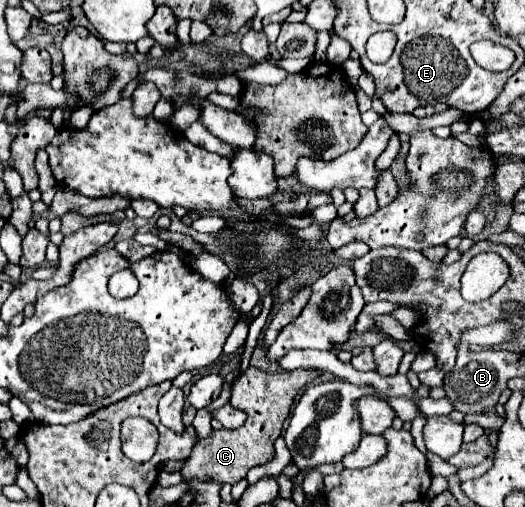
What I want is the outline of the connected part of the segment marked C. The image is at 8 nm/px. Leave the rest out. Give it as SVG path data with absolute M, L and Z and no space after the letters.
M249 367L243 371L233 383L231 405L235 409L243 409L247 413L247 421L239 429L221 429L211 431L209 437L201 439L191 457L185 461L181 475L183 479L213 479L219 483L237 483L247 475L247 471L255 465L263 465L273 459L273 441L281 435L283 423L289 417L295 395L301 387L309 385L319 371L281 371L281 373L265 373L257 367Z

